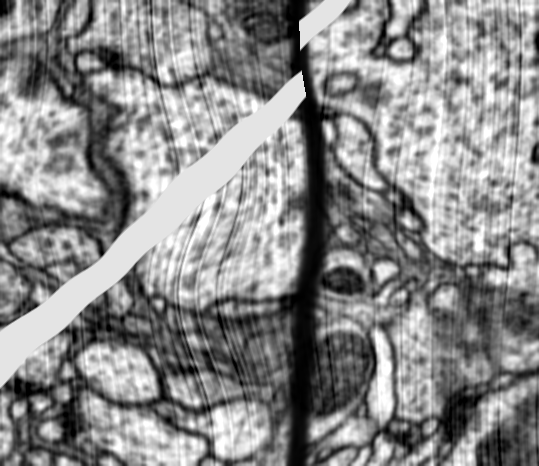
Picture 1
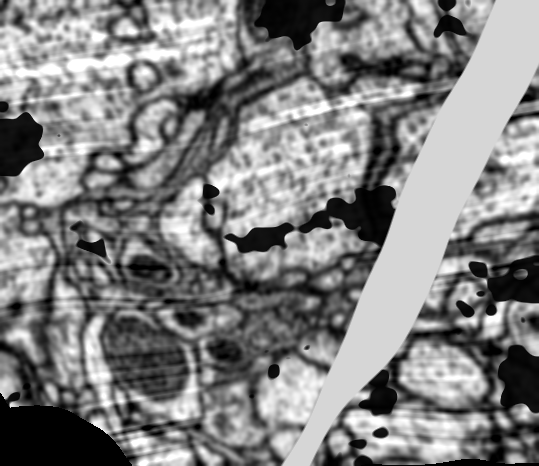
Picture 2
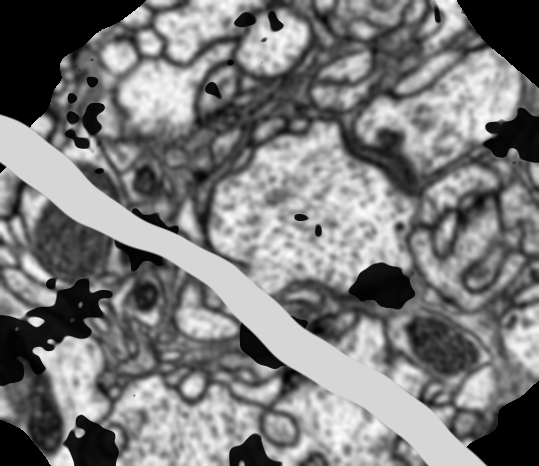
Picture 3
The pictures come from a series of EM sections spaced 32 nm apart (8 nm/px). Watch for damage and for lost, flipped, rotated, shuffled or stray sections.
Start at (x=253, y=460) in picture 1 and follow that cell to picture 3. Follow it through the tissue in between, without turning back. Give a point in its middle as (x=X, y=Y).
(x=117, y=57)

